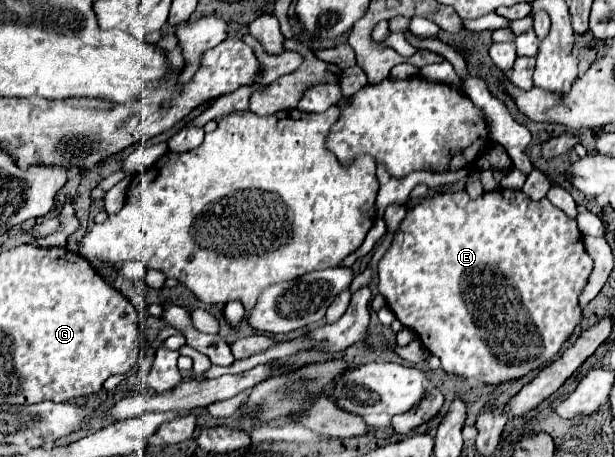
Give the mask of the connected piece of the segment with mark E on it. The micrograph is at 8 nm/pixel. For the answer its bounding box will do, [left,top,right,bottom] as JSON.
[378,188,592,384]

